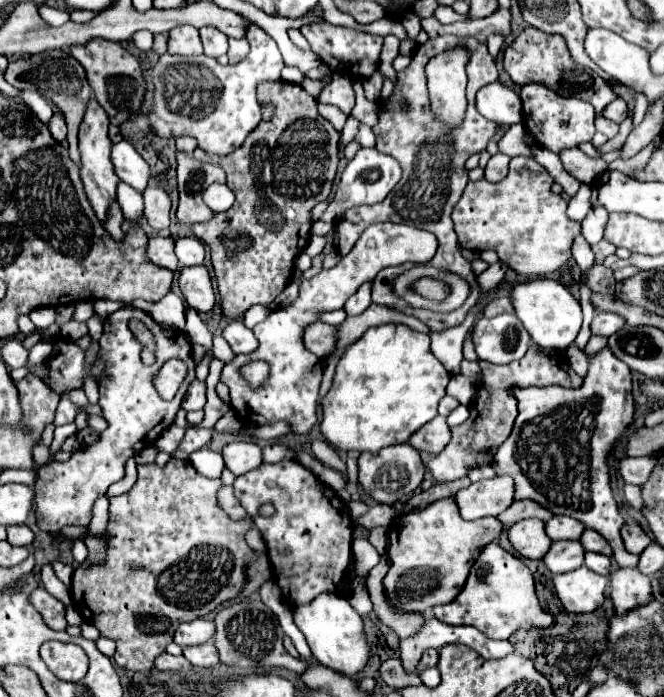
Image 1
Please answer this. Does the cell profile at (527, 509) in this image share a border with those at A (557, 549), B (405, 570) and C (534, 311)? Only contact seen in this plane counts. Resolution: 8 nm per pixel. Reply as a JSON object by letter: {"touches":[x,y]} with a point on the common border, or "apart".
{"A":"apart","B":{"touches":[501,523]},"C":"apart"}

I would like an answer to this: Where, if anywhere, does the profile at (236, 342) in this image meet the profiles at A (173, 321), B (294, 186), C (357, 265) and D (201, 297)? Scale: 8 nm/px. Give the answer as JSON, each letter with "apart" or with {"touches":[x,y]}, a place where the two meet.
{"A":"apart","B":{"touches":[234,320]},"C":{"touches":[252,351]},"D":"apart"}

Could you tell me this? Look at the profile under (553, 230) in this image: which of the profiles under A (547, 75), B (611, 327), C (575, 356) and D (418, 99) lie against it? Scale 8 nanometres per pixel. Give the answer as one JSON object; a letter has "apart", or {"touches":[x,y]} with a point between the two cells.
{"A":"apart","B":"apart","C":"apart","D":{"touches":[451,216]}}

